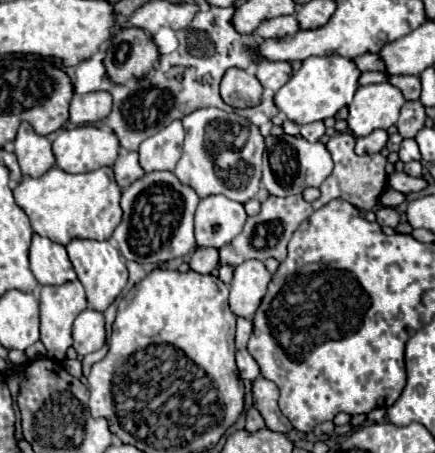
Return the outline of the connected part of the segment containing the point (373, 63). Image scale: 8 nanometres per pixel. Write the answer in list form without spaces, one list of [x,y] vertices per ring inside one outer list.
[[[363,54],[359,58],[355,58],[355,64],[361,72],[387,72],[387,66],[383,66],[383,58],[379,58],[379,54]]]

